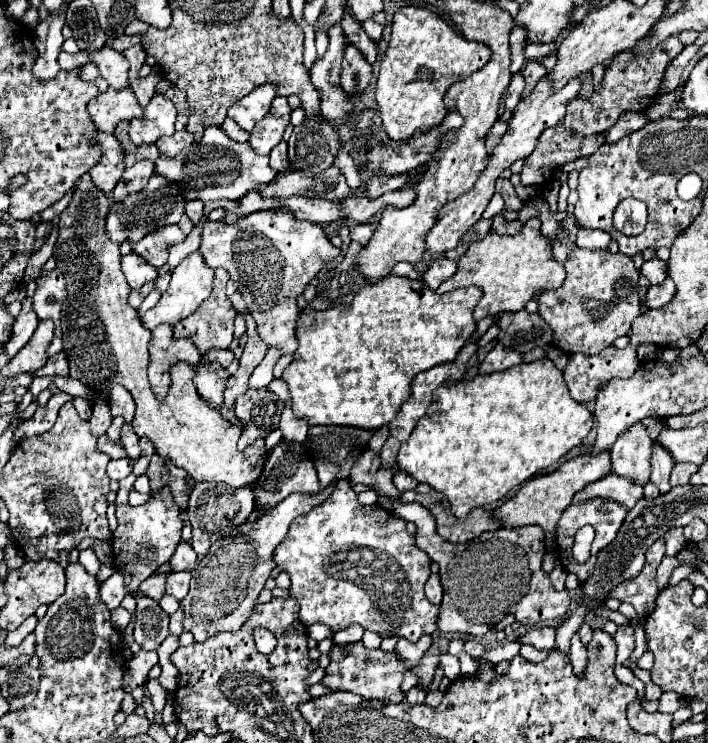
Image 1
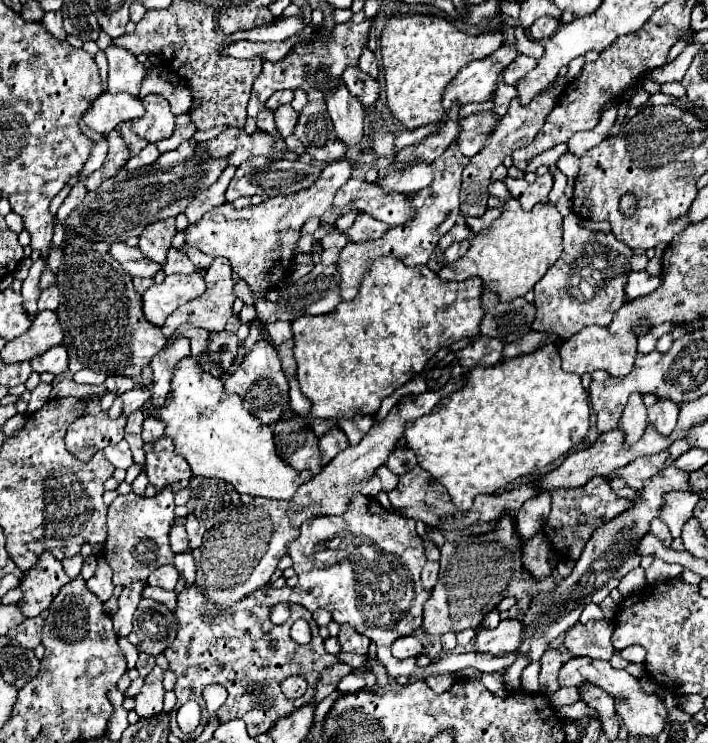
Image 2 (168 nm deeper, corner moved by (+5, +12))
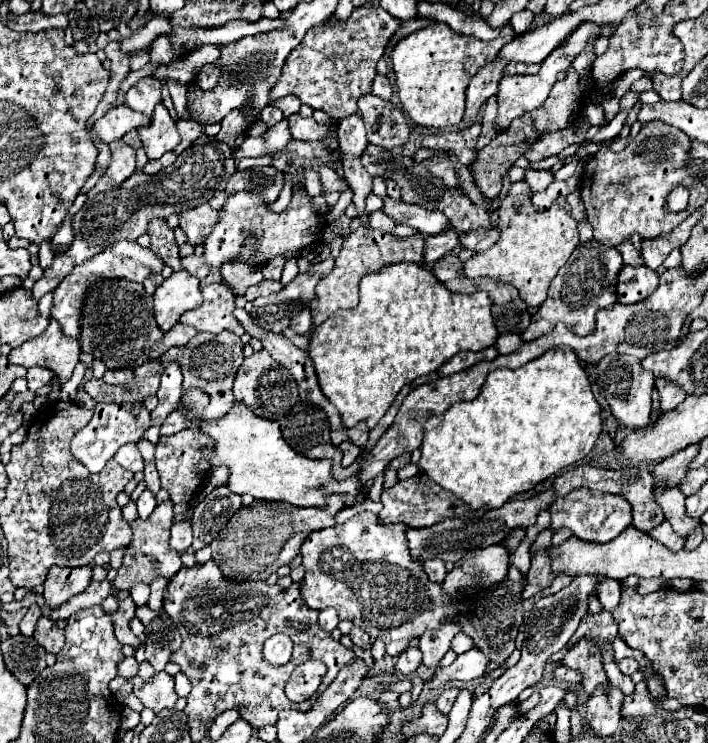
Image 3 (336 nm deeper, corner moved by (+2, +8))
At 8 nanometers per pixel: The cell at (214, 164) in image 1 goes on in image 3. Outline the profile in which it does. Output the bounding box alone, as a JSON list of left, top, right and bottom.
[233,118,291,160]

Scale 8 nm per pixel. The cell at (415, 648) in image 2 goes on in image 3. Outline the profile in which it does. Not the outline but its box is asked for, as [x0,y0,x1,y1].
[395,648,421,674]

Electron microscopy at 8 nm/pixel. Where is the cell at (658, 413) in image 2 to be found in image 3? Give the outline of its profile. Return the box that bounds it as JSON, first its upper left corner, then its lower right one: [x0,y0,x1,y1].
[655,380,685,412]

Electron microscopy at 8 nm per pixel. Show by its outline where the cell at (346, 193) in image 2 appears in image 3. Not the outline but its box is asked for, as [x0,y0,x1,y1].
[383,196,449,236]

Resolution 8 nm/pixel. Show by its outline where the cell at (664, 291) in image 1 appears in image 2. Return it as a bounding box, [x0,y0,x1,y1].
[626,270,660,300]

